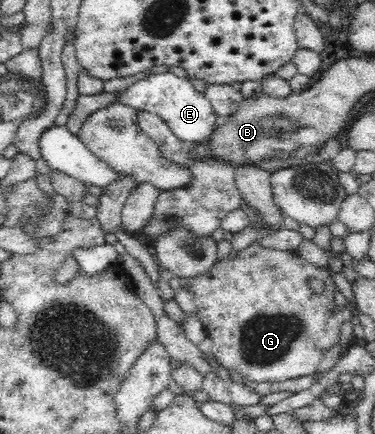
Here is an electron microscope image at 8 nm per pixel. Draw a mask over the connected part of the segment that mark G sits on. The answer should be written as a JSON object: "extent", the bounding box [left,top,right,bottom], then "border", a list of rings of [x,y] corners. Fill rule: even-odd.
{"extent":[188,242,353,382],"border":[[[259,242],[248,245],[248,247],[241,249],[237,254],[230,255],[222,261],[216,260],[213,263],[212,269],[209,269],[206,273],[194,276],[193,278],[188,278],[188,281],[188,284],[192,288],[196,311],[198,311],[198,318],[204,325],[211,340],[212,355],[216,357],[218,363],[220,363],[220,365],[222,365],[228,372],[235,371],[244,379],[248,379],[252,382],[284,382],[288,379],[314,375],[314,373],[318,371],[318,366],[322,359],[324,359],[324,351],[332,349],[332,347],[340,341],[340,326],[343,325],[343,323],[350,323],[351,318],[353,317],[349,310],[342,307],[335,307],[334,291],[336,290],[336,286],[325,268],[318,268],[313,264],[306,262],[306,260],[296,252],[265,248],[262,247]],[[308,277],[321,279],[325,284],[324,291],[319,294],[313,293],[306,283]]]}

